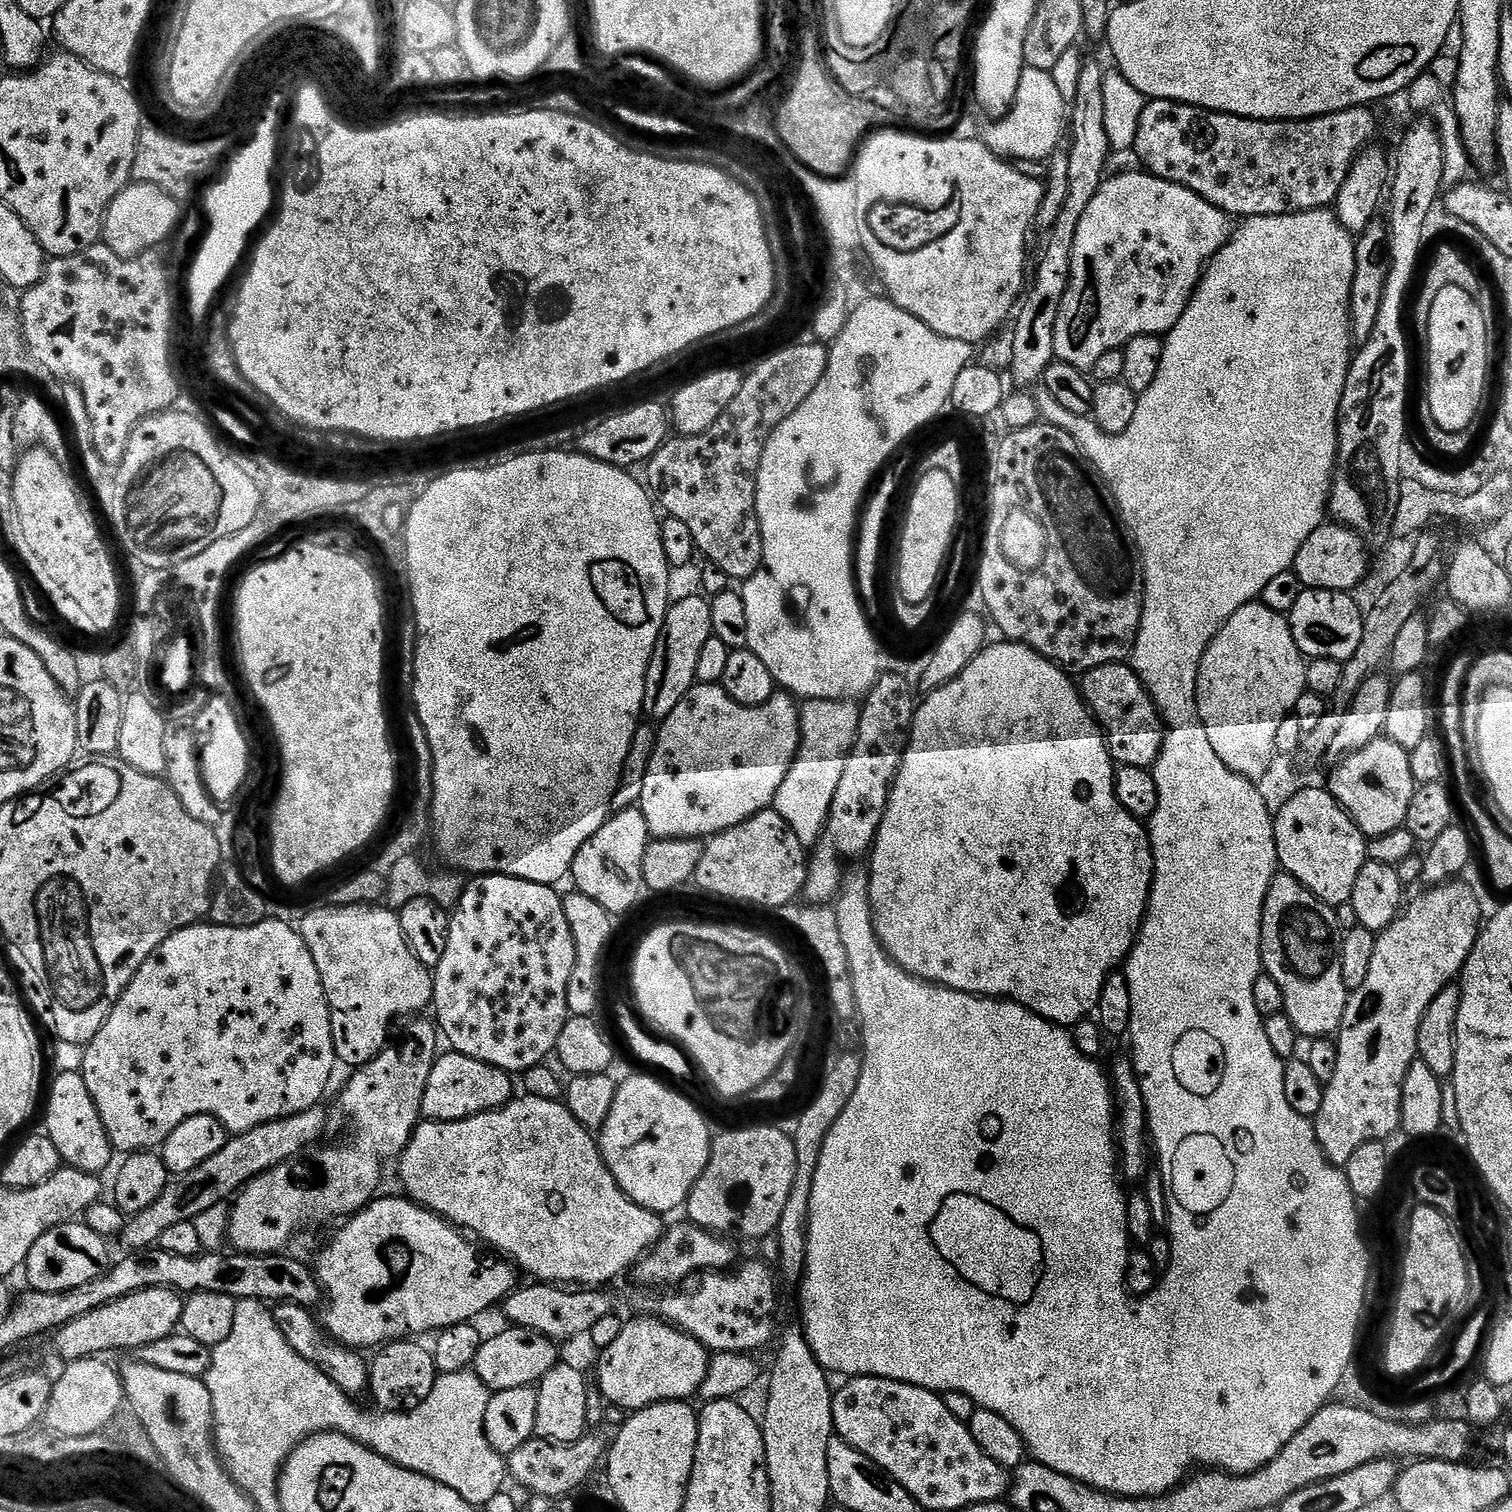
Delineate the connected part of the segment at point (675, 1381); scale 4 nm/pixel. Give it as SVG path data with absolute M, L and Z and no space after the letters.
M651 1314L637 1315L637 1320L628 1320L622 1334L610 1342L610 1346L599 1353L600 1376L598 1383L601 1394L609 1405L617 1404L627 1410L648 1408L651 1404L665 1404L668 1400L687 1401L688 1396L695 1397L700 1391L705 1374L708 1373L710 1353L693 1336L672 1327L666 1321Z

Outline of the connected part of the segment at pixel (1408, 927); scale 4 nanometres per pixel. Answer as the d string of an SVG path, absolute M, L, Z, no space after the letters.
M1460 883L1429 887L1425 896L1418 897L1412 905L1409 903L1395 922L1377 935L1374 958L1370 958L1370 974L1366 974L1366 982L1348 997L1346 1014L1336 1040L1338 1070L1334 1070L1334 1078L1326 1085L1322 1110L1314 1118L1316 1141L1332 1164L1348 1164L1350 1154L1354 1154L1358 1146L1371 1140L1387 1141L1387 1136L1400 1128L1402 1086L1410 1066L1418 1058L1418 1026L1422 1014L1426 1014L1437 994L1464 971L1464 964L1481 930L1480 904L1475 894Z

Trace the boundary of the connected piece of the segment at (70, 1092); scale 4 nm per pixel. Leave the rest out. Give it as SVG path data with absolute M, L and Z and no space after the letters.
M79 1071L60 1072L53 1082L52 1089L47 1089L48 1109L44 1112L46 1135L54 1146L58 1146L61 1161L67 1167L77 1168L93 1174L103 1173L103 1168L114 1157L112 1143L108 1141L106 1130L102 1126L102 1118L94 1106L94 1098L90 1098L90 1090L86 1090L86 1082Z

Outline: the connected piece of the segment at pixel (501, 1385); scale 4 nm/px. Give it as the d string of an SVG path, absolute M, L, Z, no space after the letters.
M515 1326L505 1327L505 1332L483 1341L476 1355L474 1371L492 1392L530 1388L539 1385L540 1379L558 1362L557 1345L542 1334Z

